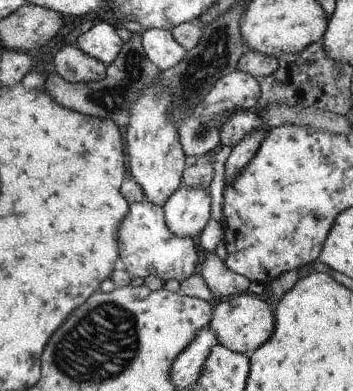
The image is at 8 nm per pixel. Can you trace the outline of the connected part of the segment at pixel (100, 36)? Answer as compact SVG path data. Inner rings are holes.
M99 19L92 23L75 43L79 50L106 65L118 58L124 45L117 34L116 24L108 19Z

